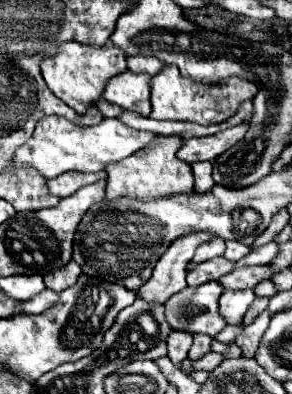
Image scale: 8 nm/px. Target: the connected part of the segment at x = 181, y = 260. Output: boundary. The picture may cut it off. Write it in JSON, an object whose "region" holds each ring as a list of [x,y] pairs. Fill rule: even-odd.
{"region":[[[197,232],[193,236],[181,236],[181,240],[175,240],[155,264],[151,278],[139,288],[137,294],[141,296],[141,300],[149,304],[163,304],[169,296],[185,288],[187,264],[193,258],[195,248],[211,238],[215,236],[209,236],[207,232],[205,234]]]}

